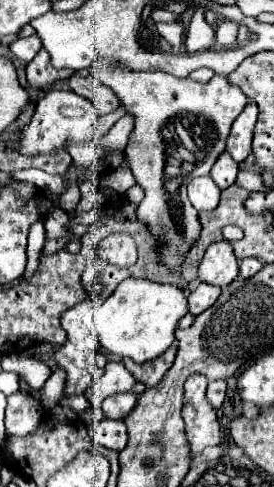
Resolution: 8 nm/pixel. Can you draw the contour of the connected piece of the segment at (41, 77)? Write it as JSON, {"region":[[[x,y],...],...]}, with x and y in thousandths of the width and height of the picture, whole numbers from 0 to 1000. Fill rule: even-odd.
{"region":[[[146,103],[139,115],[102,131],[95,140],[95,156],[102,156],[102,172],[131,185],[153,185],[168,177],[190,177],[204,164],[234,164],[255,160],[270,152],[270,144],[204,144],[182,131],[175,107]]]}

